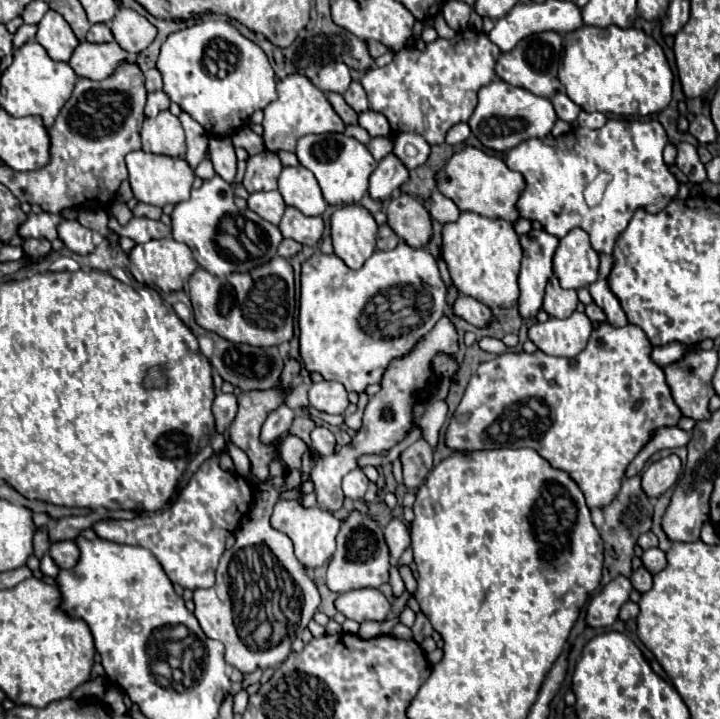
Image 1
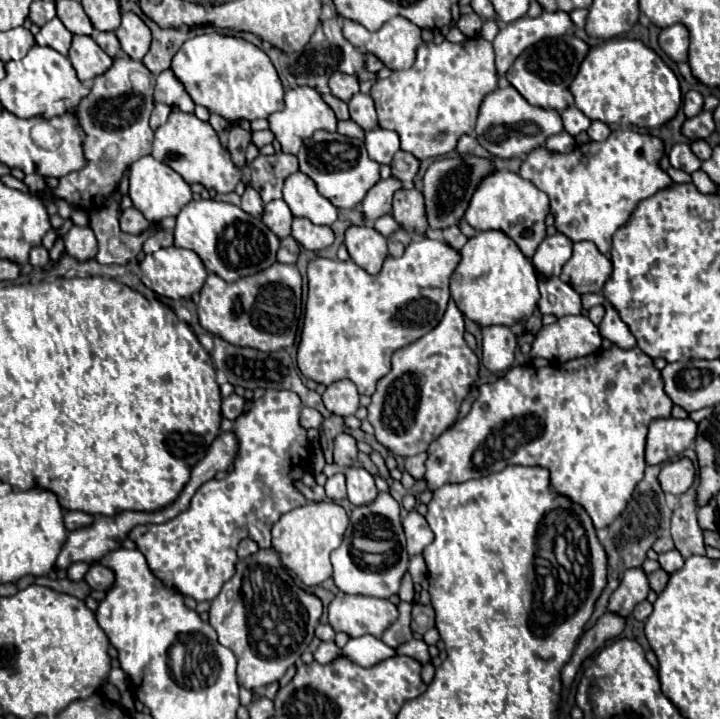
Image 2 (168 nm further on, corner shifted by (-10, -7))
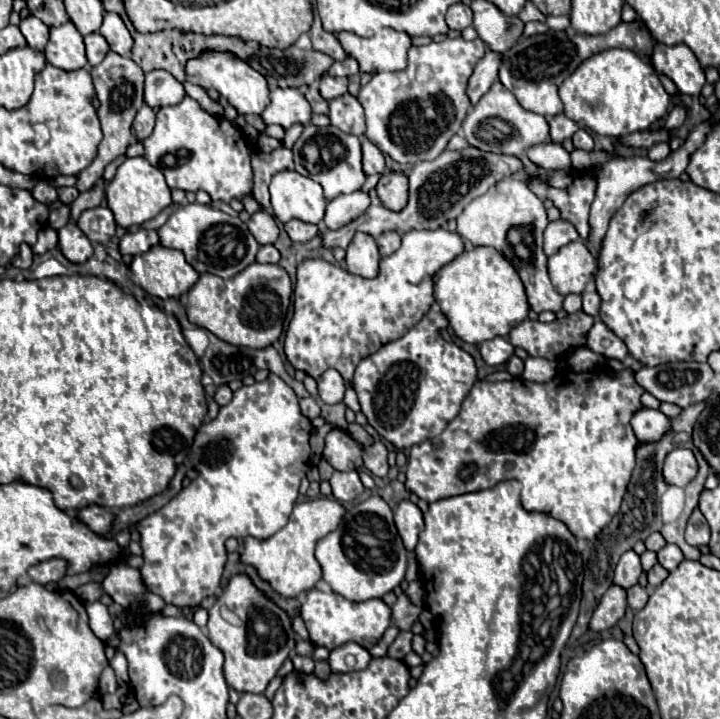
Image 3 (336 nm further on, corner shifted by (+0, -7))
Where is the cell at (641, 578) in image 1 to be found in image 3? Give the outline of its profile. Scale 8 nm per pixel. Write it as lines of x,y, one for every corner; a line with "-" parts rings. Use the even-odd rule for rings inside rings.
656,564
650,572
648,572
648,584
650,584
650,588
656,588
656,586
660,586
662,584
662,580
668,576
668,572
660,566
660,564

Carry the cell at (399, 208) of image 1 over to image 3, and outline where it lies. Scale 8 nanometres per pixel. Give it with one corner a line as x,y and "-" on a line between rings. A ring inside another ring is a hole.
386,172
380,178
376,192
388,210
402,210
408,202
408,178
398,172

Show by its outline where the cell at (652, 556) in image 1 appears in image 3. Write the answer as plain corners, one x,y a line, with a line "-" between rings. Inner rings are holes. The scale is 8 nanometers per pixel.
666,544
662,550
658,550
658,564
664,566
668,572
674,570
682,560
684,556
676,544

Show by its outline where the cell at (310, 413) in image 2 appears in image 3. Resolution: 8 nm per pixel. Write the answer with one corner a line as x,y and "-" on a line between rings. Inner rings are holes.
302,398
300,400
300,412
308,418
308,420
314,420
320,416
320,406
312,400
312,398

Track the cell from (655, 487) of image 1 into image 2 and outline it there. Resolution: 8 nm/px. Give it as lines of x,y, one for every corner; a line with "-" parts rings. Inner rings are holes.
688,458
666,462
660,472
662,490
672,494
684,494
694,484
694,478
696,478
696,468

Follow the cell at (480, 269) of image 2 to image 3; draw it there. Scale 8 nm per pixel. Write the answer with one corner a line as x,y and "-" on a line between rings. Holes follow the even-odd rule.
490,246
464,250
448,262
434,276
434,296
454,332
470,344
482,344
494,336
508,336
508,332
526,320
530,312
522,280
514,266

